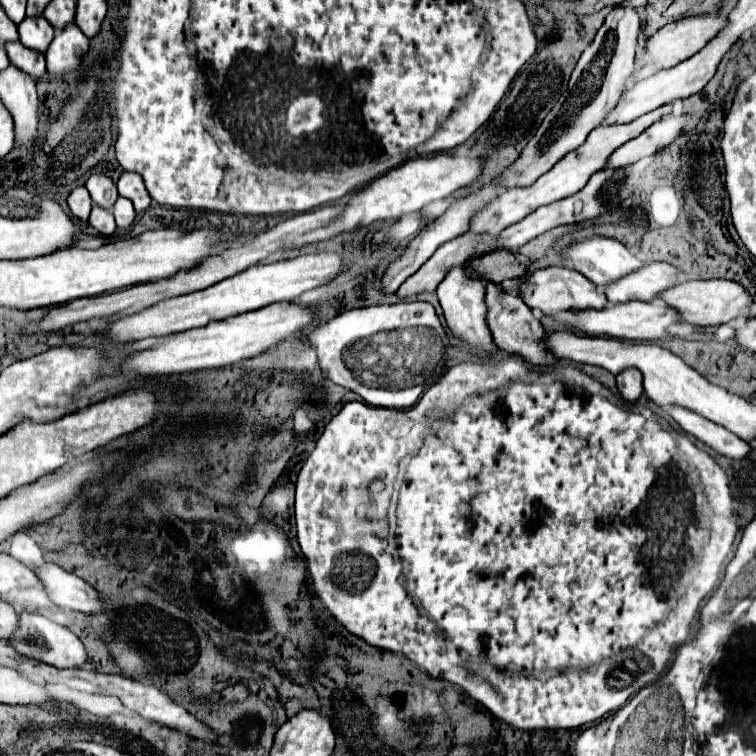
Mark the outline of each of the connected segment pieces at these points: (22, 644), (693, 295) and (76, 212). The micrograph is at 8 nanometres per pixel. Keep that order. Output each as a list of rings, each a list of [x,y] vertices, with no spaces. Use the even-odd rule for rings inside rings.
[[[25,611],[19,613],[19,621],[21,621],[21,629],[17,629],[17,637],[13,637],[13,641],[7,641],[7,645],[11,645],[17,653],[21,653],[25,657],[31,657],[31,659],[37,659],[37,661],[43,661],[43,663],[53,665],[53,667],[59,667],[59,669],[79,667],[87,661],[83,643],[67,627],[53,623],[43,615],[25,613]]]
[[[727,279],[683,281],[683,283],[675,285],[673,289],[665,289],[665,293],[661,293],[659,299],[665,301],[669,307],[677,309],[677,313],[681,313],[683,323],[691,323],[695,327],[715,327],[715,325],[729,323],[729,321],[737,319],[741,309],[745,309],[753,303],[751,295],[739,283],[727,281]]]
[[[85,187],[73,189],[71,195],[69,195],[69,199],[67,199],[67,203],[69,203],[69,209],[71,209],[73,217],[75,217],[79,223],[87,223],[89,213],[91,213],[91,207],[93,207],[93,201],[91,201],[87,189],[85,189]]]

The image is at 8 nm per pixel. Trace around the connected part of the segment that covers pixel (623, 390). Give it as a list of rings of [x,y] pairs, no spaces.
[[[625,369],[625,373],[617,375],[617,389],[627,403],[635,403],[643,395],[641,373],[637,369]]]

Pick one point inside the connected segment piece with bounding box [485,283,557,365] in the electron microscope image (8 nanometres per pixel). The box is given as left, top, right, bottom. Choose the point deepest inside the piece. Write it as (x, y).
(515, 330)

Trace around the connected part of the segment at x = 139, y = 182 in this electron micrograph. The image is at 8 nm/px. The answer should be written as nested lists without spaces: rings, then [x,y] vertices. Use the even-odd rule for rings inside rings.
[[[123,173],[121,179],[117,181],[117,189],[119,189],[121,197],[131,199],[137,213],[145,211],[151,203],[151,197],[143,185],[143,179],[137,173]]]

